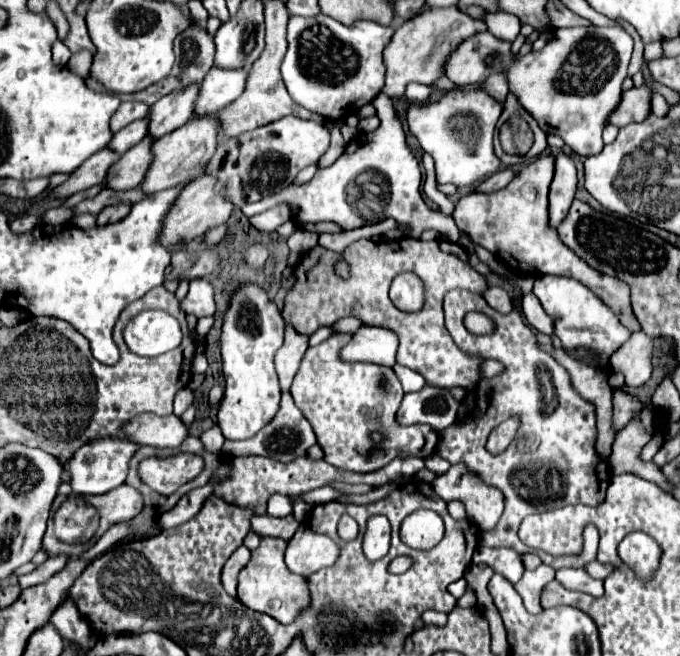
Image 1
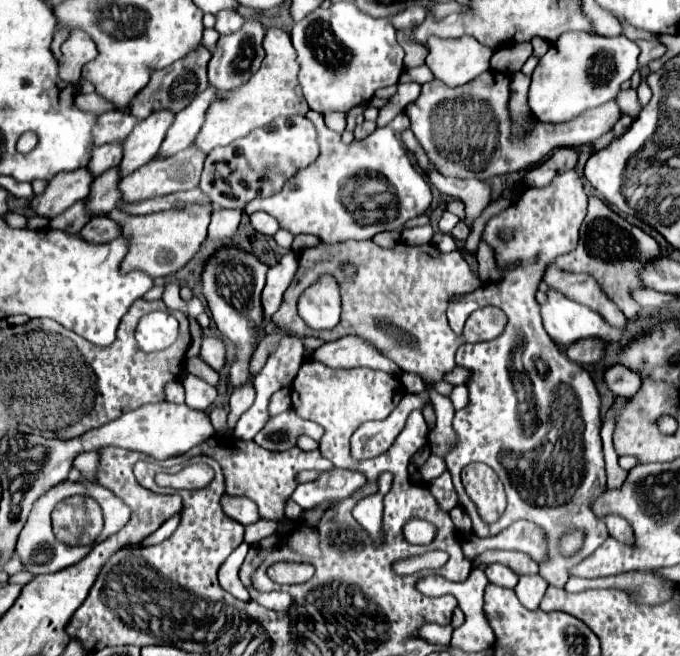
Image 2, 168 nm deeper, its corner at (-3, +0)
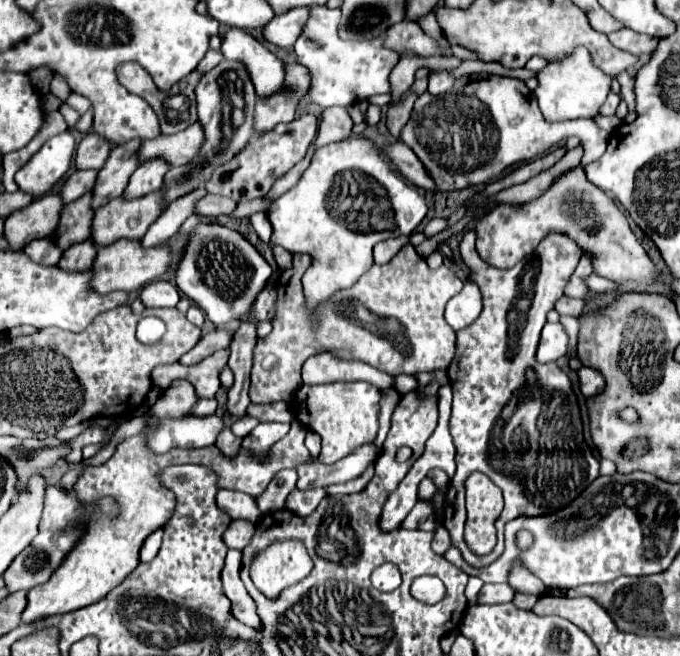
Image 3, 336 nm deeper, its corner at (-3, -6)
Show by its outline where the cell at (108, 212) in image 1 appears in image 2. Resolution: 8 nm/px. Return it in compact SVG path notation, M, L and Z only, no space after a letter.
M93 217L89 223L79 231L79 237L89 243L109 243L121 235L121 229L109 217Z

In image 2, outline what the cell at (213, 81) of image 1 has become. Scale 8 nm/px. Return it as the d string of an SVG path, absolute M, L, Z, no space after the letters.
M207 87L201 95L197 95L189 109L183 109L181 113L177 113L173 125L169 127L169 133L165 135L165 141L161 143L161 149L157 153L157 157L173 157L175 153L187 149L193 141L193 137L199 133L201 129L201 121L205 117L205 109L209 107L209 103L215 99L213 87Z

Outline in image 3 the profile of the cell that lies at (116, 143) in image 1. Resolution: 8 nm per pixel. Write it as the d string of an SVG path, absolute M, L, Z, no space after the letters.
M83 169L83 171L71 173L71 177L61 187L63 201L71 203L71 201L79 199L81 195L85 195L87 191L91 191L95 179L97 179L97 169Z

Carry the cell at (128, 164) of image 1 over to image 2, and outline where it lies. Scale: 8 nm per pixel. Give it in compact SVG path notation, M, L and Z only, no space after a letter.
M117 167L109 169L101 177L95 177L91 183L91 193L87 197L87 211L89 217L99 217L99 215L109 215L117 203L119 203L119 173Z

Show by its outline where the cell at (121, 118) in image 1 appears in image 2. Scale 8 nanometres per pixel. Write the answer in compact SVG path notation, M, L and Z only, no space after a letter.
M107 111L95 119L93 125L93 145L101 147L107 143L121 143L129 131L135 127L137 119L129 113L121 111Z

